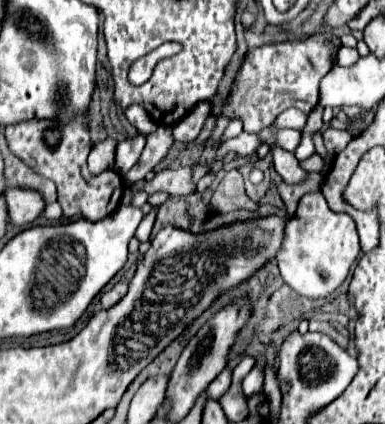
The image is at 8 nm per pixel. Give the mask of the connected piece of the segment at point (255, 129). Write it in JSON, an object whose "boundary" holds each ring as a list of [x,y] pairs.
{"boundary":[[[320,32],[304,42],[282,42],[282,44],[266,44],[248,50],[244,64],[238,76],[238,90],[228,98],[220,100],[214,96],[212,114],[228,114],[230,118],[242,118],[244,130],[258,134],[268,128],[274,118],[286,108],[294,106],[304,114],[310,114],[318,104],[318,84],[324,74],[332,68],[334,50],[330,44],[324,44],[332,34]]]}

